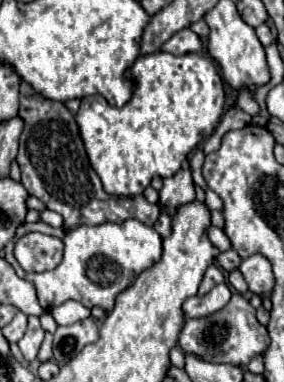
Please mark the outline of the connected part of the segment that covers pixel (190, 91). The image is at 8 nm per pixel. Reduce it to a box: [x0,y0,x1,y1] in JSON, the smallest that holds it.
[77,51,225,197]

